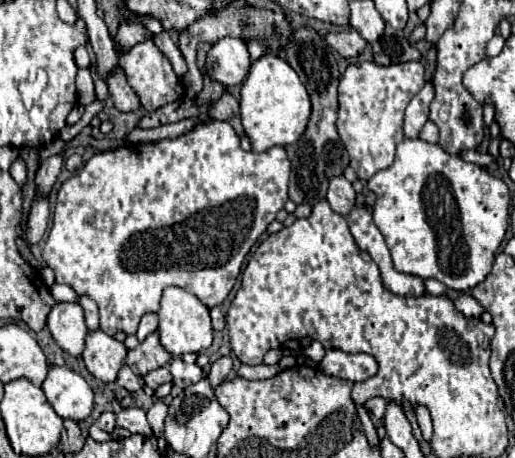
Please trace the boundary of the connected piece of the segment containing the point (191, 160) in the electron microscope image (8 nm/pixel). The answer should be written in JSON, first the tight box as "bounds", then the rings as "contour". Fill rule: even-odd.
{"bounds":[43,119,291,335],"contour":[[[215,119],[209,125],[199,125],[193,131],[189,131],[187,135],[181,135],[177,139],[159,141],[159,143],[151,143],[151,145],[127,145],[127,147],[105,151],[105,153],[97,153],[85,163],[83,169],[79,169],[79,173],[75,173],[59,189],[57,203],[55,203],[55,219],[53,219],[51,235],[47,237],[47,243],[43,247],[43,259],[55,271],[57,283],[65,283],[65,285],[73,287],[79,295],[89,295],[99,305],[101,329],[107,335],[115,335],[117,331],[125,331],[127,335],[133,335],[145,313],[159,311],[161,293],[169,285],[187,289],[189,293],[197,295],[211,309],[215,305],[221,305],[227,299],[229,291],[233,289],[233,285],[239,277],[241,263],[247,257],[249,249],[259,239],[259,235],[267,229],[267,225],[271,221],[275,221],[277,211],[281,211],[285,201],[289,199],[289,195],[287,195],[289,173],[291,173],[291,161],[283,147],[271,147],[263,153],[243,151],[233,127],[225,121],[215,121]]]}

